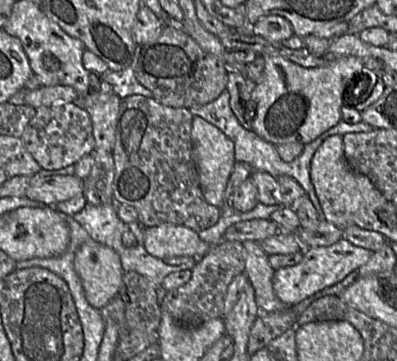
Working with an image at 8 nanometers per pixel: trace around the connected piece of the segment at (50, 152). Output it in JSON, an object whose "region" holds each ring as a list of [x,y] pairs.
{"region":[[[74,102],[36,109],[20,138],[41,169],[59,170],[75,165],[95,150],[93,127],[88,112]]]}

